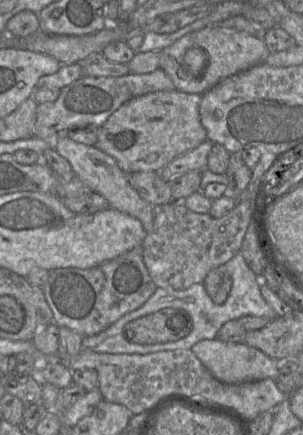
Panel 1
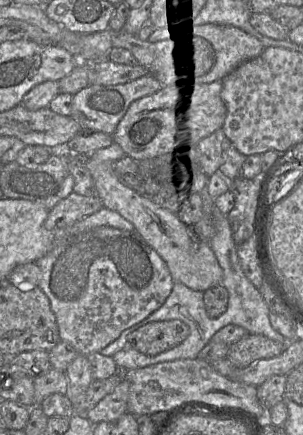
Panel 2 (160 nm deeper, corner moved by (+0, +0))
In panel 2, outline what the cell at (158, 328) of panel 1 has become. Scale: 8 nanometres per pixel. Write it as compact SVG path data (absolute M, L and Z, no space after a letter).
M181 320L149 322L131 332L124 348L155 356L181 344L189 335L189 327Z

